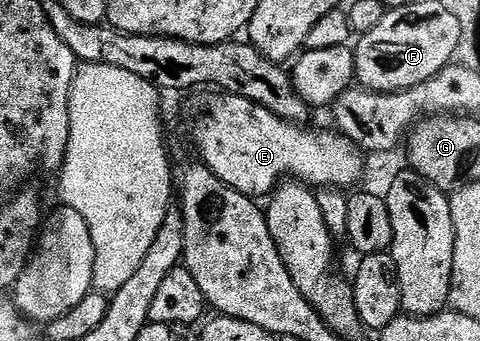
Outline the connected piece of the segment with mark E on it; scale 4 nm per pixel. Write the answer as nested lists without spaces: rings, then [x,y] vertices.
[[[196,92],[192,96],[184,106],[184,118],[192,122],[199,161],[247,198],[267,199],[287,178],[313,188],[349,188],[361,181],[365,155],[335,129],[311,130],[311,125],[287,122],[237,94]]]

